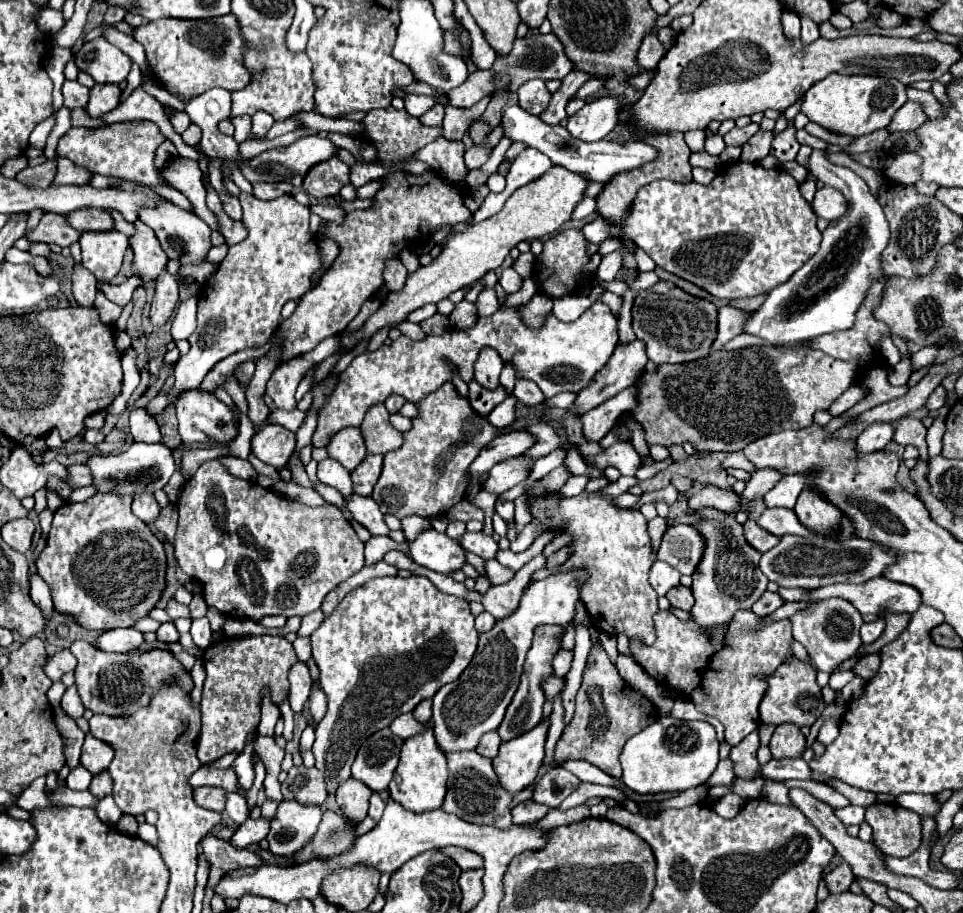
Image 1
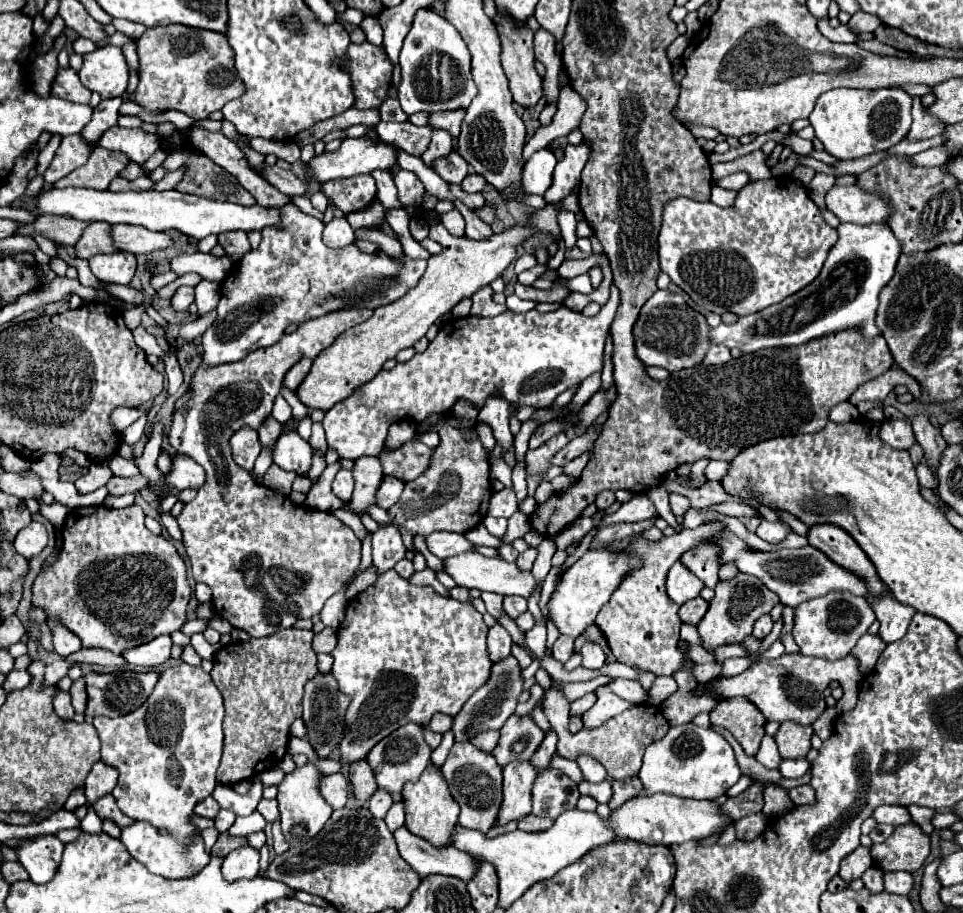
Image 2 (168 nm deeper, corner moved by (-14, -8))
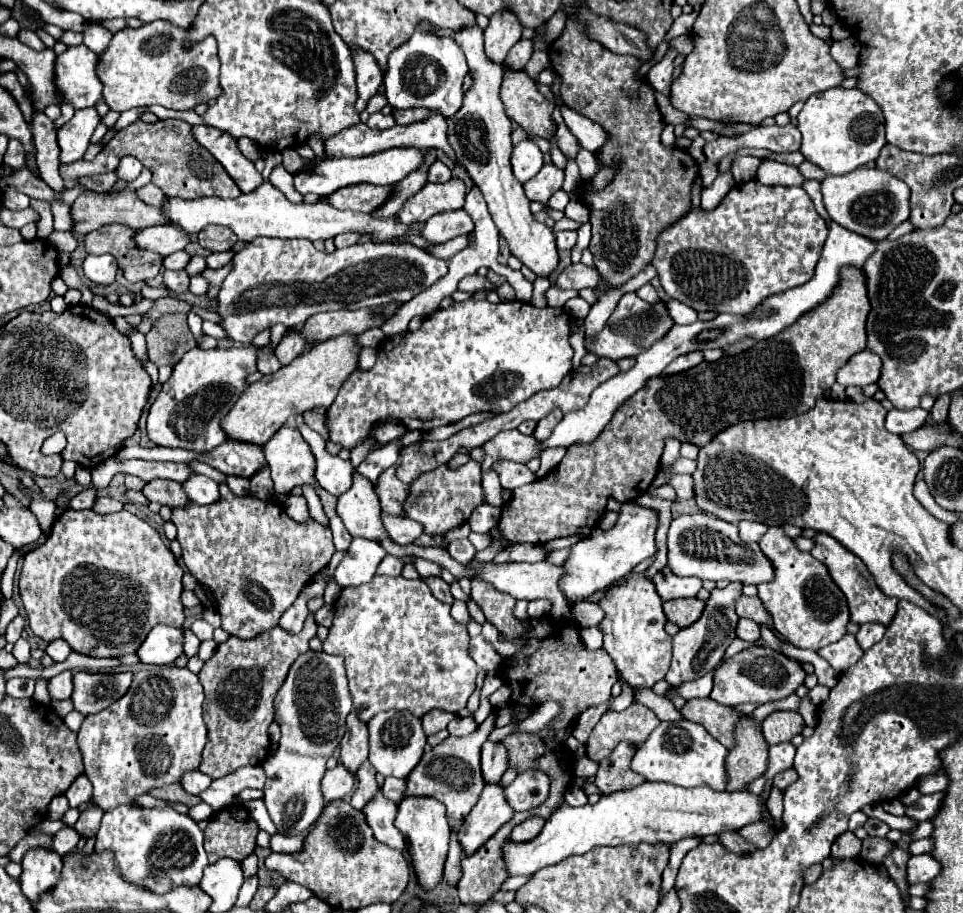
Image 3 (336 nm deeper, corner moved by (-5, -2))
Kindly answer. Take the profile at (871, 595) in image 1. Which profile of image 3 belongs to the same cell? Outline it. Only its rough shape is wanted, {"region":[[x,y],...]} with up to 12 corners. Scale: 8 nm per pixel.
{"region":[[863,624],[855,634],[865,652],[883,638],[885,626]]}

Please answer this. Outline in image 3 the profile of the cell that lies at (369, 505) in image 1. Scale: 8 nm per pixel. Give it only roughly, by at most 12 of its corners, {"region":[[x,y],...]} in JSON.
{"region":[[353,538],[335,570],[339,586],[375,576],[385,556],[377,542]]}

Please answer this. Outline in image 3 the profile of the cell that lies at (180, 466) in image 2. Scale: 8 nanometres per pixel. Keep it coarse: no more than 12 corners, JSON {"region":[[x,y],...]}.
{"region":[[193,474],[183,490],[195,504],[213,504],[221,498],[217,482]]}

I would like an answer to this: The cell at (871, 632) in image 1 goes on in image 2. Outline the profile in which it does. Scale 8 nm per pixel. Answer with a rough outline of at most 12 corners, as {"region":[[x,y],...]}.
{"region":[[866,634],[852,654],[860,660],[860,672],[868,674],[886,642]]}

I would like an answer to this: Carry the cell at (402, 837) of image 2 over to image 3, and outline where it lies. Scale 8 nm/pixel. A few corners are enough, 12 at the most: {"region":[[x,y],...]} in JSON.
{"region":[[381,788],[363,806],[373,836],[399,852],[405,838],[393,824],[397,804]]}

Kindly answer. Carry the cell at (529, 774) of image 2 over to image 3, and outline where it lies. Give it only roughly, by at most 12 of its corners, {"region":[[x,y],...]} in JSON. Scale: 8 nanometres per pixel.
{"region":[[499,784],[485,786],[459,828],[475,854],[513,814]]}

